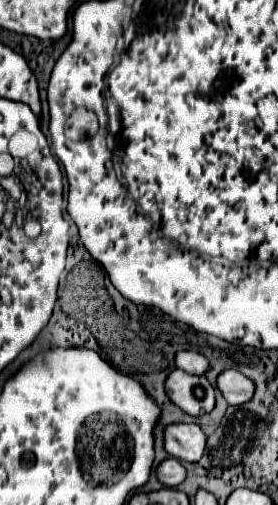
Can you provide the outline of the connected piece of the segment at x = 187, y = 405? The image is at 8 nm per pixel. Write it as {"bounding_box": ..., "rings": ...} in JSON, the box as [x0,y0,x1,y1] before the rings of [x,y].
{"bounding_box":[165,369,215,417],"rings":[[[175,369],[167,377],[165,387],[173,403],[193,417],[215,409],[215,387],[207,381],[207,377],[197,377]]]}

